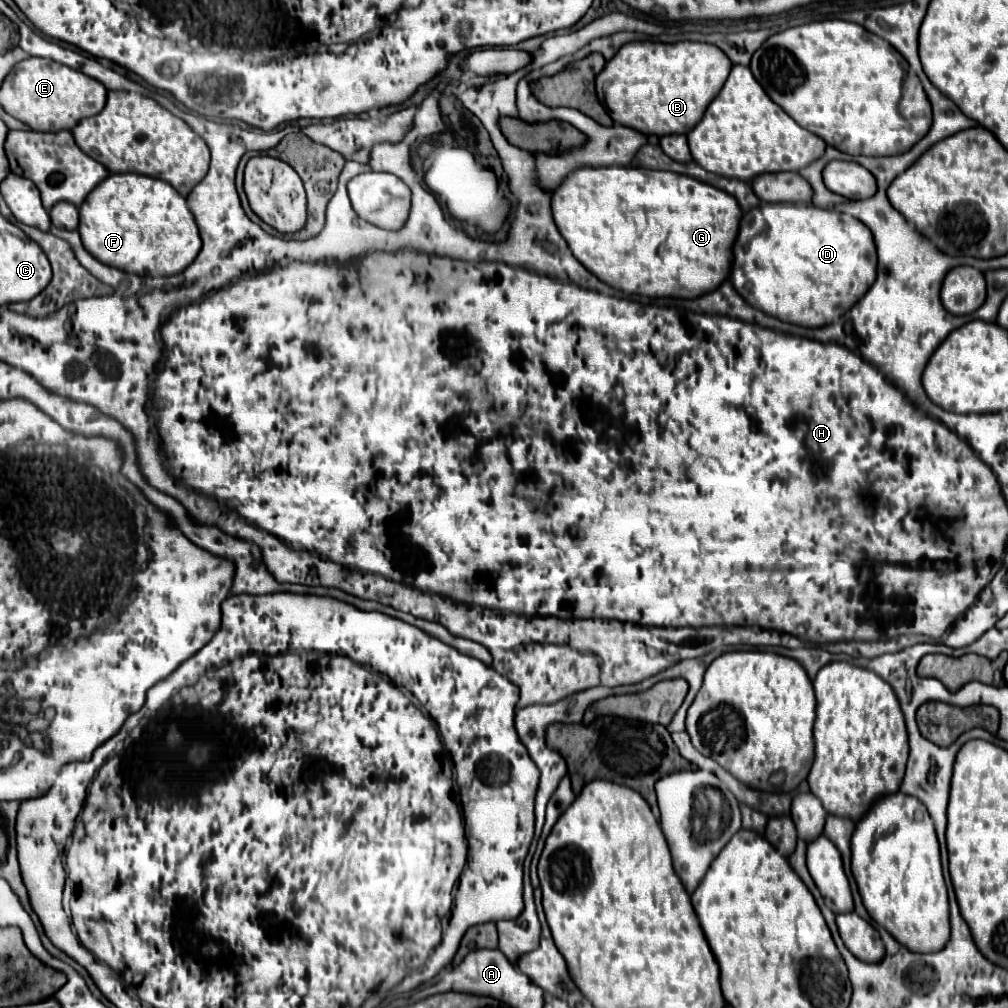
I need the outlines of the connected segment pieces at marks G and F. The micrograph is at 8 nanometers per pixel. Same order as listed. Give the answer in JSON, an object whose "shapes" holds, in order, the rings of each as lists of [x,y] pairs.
{"shapes":[[[[582,167],[578,171],[574,171],[572,175],[568,175],[568,179],[554,191],[552,195],[552,215],[554,221],[562,233],[562,237],[566,239],[572,255],[588,269],[592,271],[600,281],[608,283],[614,289],[620,289],[628,295],[642,295],[642,297],[676,297],[676,299],[696,299],[700,295],[706,295],[708,291],[714,291],[720,283],[724,283],[730,277],[730,269],[732,269],[732,247],[738,235],[738,225],[740,225],[740,217],[742,211],[736,203],[736,199],[732,199],[732,195],[728,195],[726,191],[720,191],[708,183],[702,183],[698,179],[692,179],[688,175],[680,175],[680,173],[672,173],[672,171],[644,171],[638,167]]],[[[112,173],[96,185],[80,205],[78,231],[94,259],[136,275],[176,275],[196,259],[202,247],[186,199],[172,185],[138,173]]]]}

